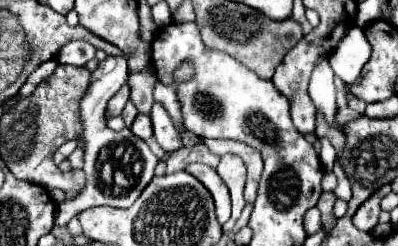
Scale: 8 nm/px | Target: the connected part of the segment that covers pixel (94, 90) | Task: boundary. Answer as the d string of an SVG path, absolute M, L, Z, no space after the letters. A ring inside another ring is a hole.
M107 57L91 73L91 83L79 103L79 115L83 125L83 133L79 135L79 145L83 147L85 189L73 201L65 201L57 207L57 219L61 219L61 225L65 225L73 215L89 207L107 205L107 207L127 209L153 179L153 169L159 163L159 159L151 153L147 143L141 141L139 137L131 137L131 129L127 127L121 131L109 129L105 121L107 103L123 87L125 81L127 81L127 57Z

